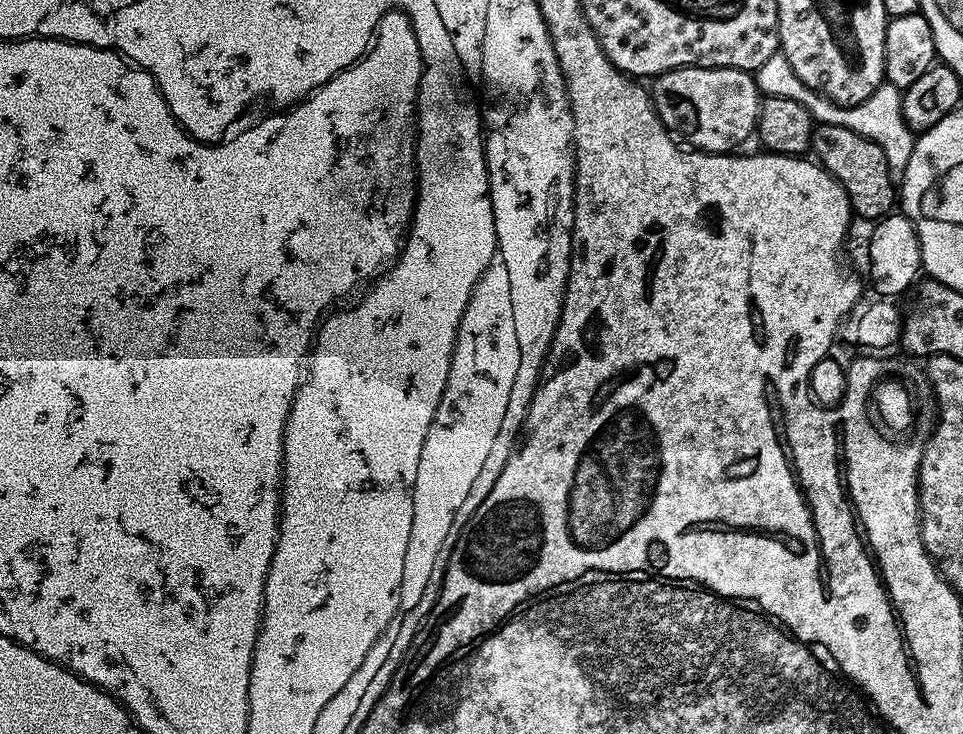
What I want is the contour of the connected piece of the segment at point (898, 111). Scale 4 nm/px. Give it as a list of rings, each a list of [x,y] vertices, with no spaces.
[[[783,54],[766,58],[766,62],[762,62],[762,66],[756,69],[754,75],[756,84],[760,87],[764,96],[790,98],[802,107],[807,108],[813,121],[820,124],[837,124],[878,142],[878,146],[882,146],[882,150],[886,154],[886,162],[893,177],[903,177],[906,166],[910,162],[910,154],[916,145],[916,136],[913,129],[909,128],[904,120],[904,111],[902,110],[904,98],[901,89],[885,82],[880,84],[878,90],[874,90],[874,94],[870,94],[870,98],[866,98],[861,104],[847,106],[836,104],[830,98],[820,95],[812,88],[807,88],[798,78],[798,74],[794,74],[790,62]]]

